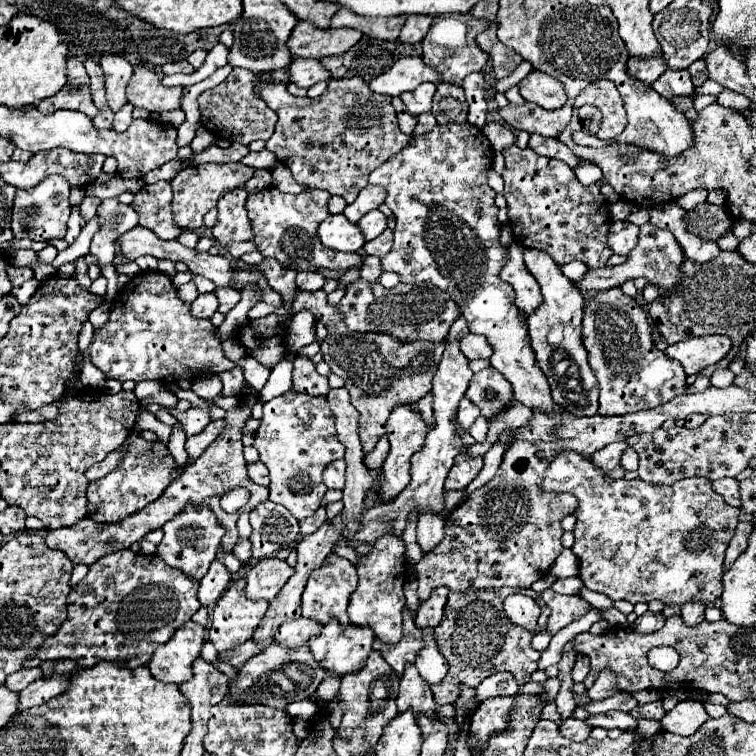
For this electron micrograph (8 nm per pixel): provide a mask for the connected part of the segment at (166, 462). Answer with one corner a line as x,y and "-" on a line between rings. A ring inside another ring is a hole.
131,433
123,443
125,455
119,465
99,481
87,485
87,511
95,523
119,523
125,517
141,511
145,505
153,503
169,483
181,475
183,469
177,469
167,445
155,441
145,441
141,435

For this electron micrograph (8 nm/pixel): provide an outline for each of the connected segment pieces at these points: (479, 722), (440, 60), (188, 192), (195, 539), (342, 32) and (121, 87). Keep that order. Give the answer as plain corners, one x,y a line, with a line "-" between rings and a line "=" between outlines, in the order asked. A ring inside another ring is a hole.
495,697
479,703
477,711
471,715
471,729
469,735
477,737
481,743
481,749
487,745
487,739
495,731
507,729
509,723
509,711
513,707
515,697
=
469,13
459,15
463,23
467,23
467,47
463,49
447,49
431,41
431,37
423,39
423,61
443,75
445,83
461,85
463,79
473,73
481,71
489,59
487,53
475,43
475,37
487,25
485,19
475,19
=
207,163
207,165
195,165
181,169
175,179
171,181
173,187
173,215
175,223
181,229
199,229
203,227
203,217
209,209
213,209
219,201
219,197
225,191
231,191
243,183
247,183
253,177
255,169
247,167
243,163
=
187,505
179,515
175,515
171,521
163,525
165,537
157,547
157,555
171,567
187,573
193,579
201,579
211,561
217,557
217,551
221,547
221,537
225,535
225,529
221,523
215,519
215,513
207,505
=
299,21
289,37
289,49
295,57
323,59
347,53
363,33
355,29
319,29
309,21
=
103,55
99,59
99,65
105,73
107,103
113,111
119,111
119,107
123,107
123,103
127,103
125,87
127,87
127,79
131,79
131,75
133,75
133,65
119,55

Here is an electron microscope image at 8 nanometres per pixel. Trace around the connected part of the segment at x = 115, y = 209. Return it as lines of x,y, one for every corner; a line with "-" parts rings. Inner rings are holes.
103,199
99,209
99,231
91,241
91,255
99,259
99,263
113,263
117,241
129,229
139,225
139,215
135,215
131,205
119,203
119,199

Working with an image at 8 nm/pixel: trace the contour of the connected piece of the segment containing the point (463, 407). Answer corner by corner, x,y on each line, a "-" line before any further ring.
463,397
459,403
459,411
457,411
457,421
459,421
461,429
467,431
477,417
479,417
479,407
475,407
475,403
471,403
467,397

